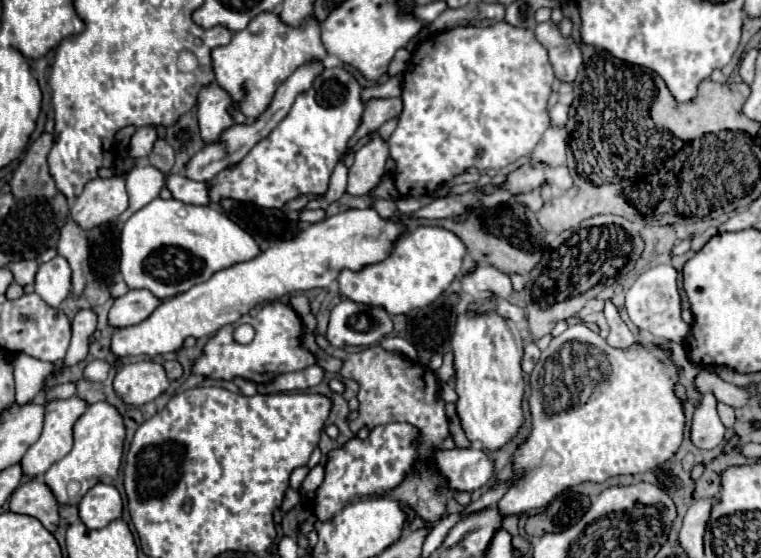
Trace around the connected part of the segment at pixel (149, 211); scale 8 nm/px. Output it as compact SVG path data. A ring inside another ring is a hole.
M155 198L137 210L119 236L121 276L129 288L145 288L159 300L183 294L195 284L209 280L215 272L259 254L255 240L227 216L211 206L193 206L175 198ZM197 260L203 262L199 268Z

